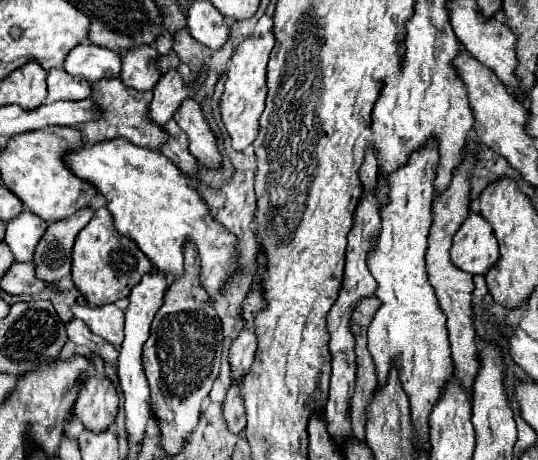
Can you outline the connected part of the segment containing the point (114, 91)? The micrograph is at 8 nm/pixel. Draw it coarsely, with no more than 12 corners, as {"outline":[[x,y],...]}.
{"outline":[[121,79],[91,83],[97,121],[77,125],[85,145],[125,137],[159,149],[167,133],[149,123],[151,91]]}

